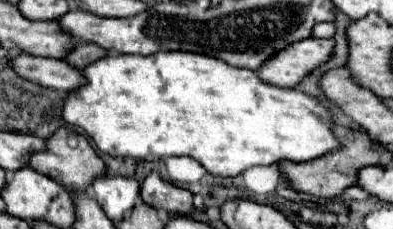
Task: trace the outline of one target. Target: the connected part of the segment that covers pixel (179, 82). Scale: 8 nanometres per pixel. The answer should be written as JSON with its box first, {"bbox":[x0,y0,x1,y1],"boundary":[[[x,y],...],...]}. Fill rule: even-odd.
{"bbox":[59,51,337,177],"boundary":[[[159,51],[155,55],[147,55],[147,57],[139,57],[139,55],[105,55],[93,63],[89,63],[85,69],[81,69],[81,75],[85,79],[83,85],[79,85],[77,89],[73,89],[65,99],[63,105],[59,107],[59,117],[75,127],[81,127],[99,147],[99,151],[109,153],[109,155],[119,155],[119,157],[133,157],[133,159],[149,159],[149,157],[157,157],[157,159],[165,159],[165,157],[173,157],[173,155],[189,155],[193,159],[197,159],[209,173],[213,175],[221,175],[221,177],[235,177],[239,173],[243,173],[245,169],[253,167],[253,165],[271,165],[271,163],[279,163],[281,159],[289,159],[289,161],[309,161],[309,159],[317,159],[327,151],[333,151],[337,147],[335,137],[331,135],[331,115],[327,113],[327,109],[313,97],[293,91],[293,89],[281,89],[281,87],[271,87],[263,81],[259,81],[257,73],[251,69],[239,69],[239,67],[231,67],[221,59],[203,55],[203,53],[191,53],[191,51]],[[157,135],[157,155],[153,155],[153,139]]]}

